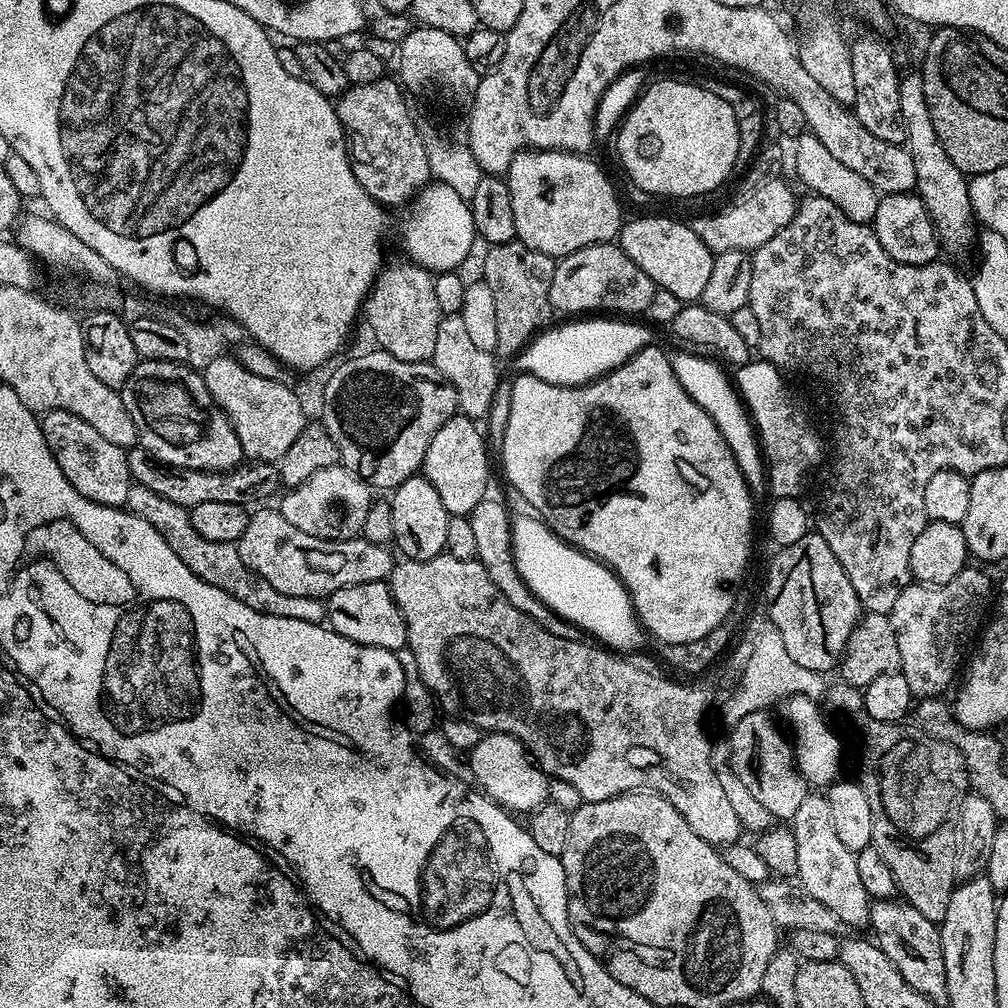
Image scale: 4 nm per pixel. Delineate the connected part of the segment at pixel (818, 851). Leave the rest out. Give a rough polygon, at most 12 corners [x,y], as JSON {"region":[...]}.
{"region":[[810,794],[790,827],[799,887],[869,923],[872,900],[856,853],[834,834],[827,795]]}

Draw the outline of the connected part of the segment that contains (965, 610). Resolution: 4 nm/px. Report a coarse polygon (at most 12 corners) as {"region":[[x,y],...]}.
{"region":[[964,567],[907,584],[890,619],[913,697],[940,698],[994,600]]}

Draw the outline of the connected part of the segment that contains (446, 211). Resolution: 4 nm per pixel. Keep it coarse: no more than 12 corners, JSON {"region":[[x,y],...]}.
{"region":[[450,186],[417,191],[407,259],[457,271],[478,240],[471,203]]}

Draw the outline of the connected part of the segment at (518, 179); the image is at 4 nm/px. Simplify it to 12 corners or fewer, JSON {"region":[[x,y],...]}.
{"region":[[517,152],[516,239],[553,258],[620,235],[616,188],[578,152]]}

